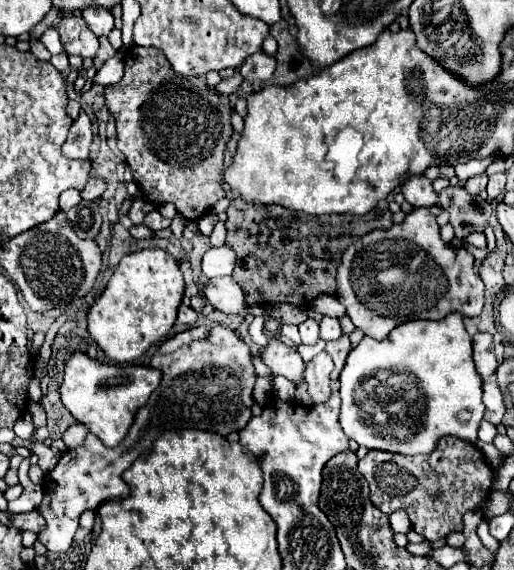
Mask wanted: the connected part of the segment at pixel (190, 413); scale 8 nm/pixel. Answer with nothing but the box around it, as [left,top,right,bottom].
[39,326,257,552]

